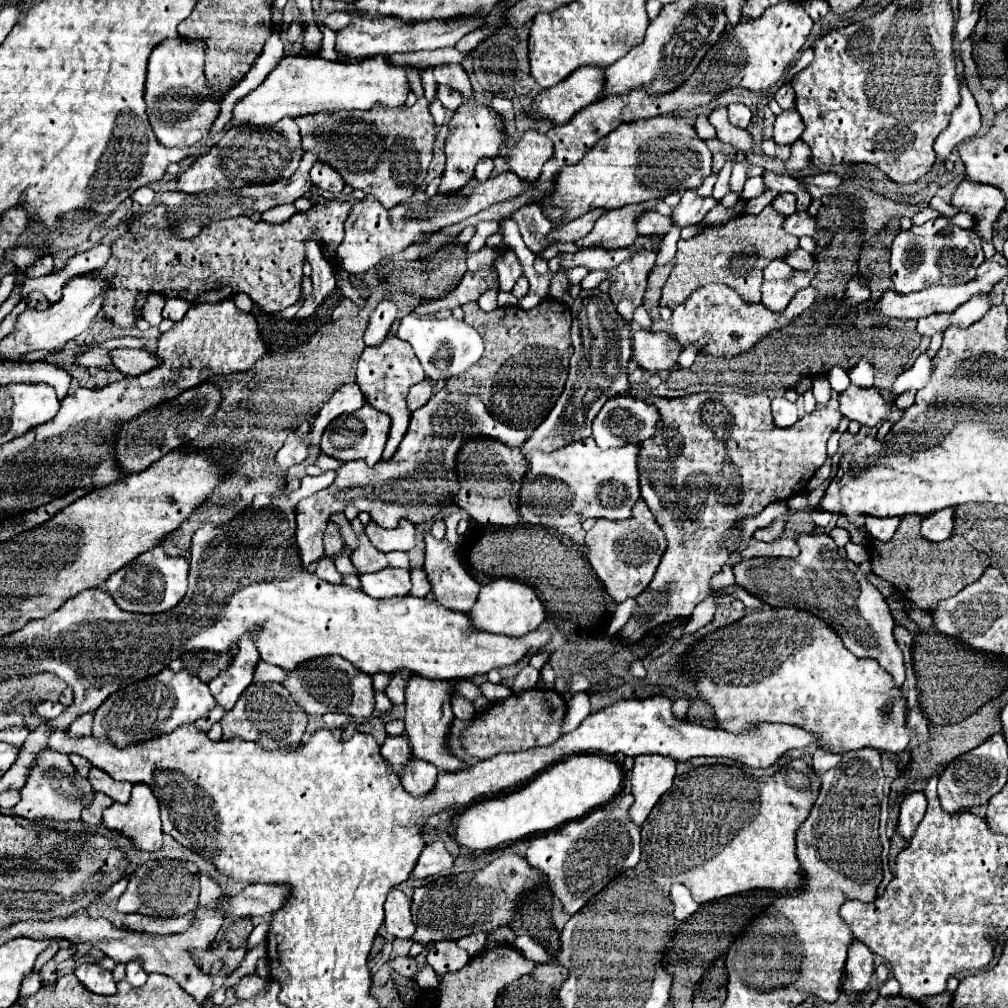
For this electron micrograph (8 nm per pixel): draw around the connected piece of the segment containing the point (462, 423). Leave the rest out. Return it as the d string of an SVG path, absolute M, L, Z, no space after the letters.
M447 389L435 393L429 403L413 413L407 435L389 461L379 461L373 467L363 461L345 463L337 471L337 479L331 487L299 501L295 543L303 569L325 555L323 525L327 525L331 513L341 509L341 503L351 503L359 511L367 511L371 521L383 529L395 529L401 519L407 519L413 525L427 525L441 519L441 505L451 505L459 493L457 457L461 447L471 439L483 437L501 441L509 447L521 447L531 437L531 431L513 429L493 419L483 407L483 401L475 395L453 393Z

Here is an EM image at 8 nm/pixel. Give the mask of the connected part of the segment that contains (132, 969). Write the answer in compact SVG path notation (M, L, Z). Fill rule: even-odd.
M137 961L127 965L127 979L129 979L129 983L131 983L131 985L141 987L141 985L147 981L147 977L149 977L149 975L143 971L143 967L141 967Z

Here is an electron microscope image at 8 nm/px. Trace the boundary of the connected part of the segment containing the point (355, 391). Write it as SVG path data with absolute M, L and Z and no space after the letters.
M357 383L343 385L343 387L323 405L323 409L319 411L319 415L315 417L313 427L311 427L311 431L307 433L307 441L309 441L311 445L319 445L325 427L327 427L335 417L339 417L339 415L343 415L343 413L351 413L351 411L363 407L365 403L367 403L367 401L365 401L365 395L361 393L361 389L359 389Z

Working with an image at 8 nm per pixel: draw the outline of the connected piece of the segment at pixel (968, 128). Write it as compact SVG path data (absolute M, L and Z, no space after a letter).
M967 85L961 87L961 105L953 111L949 127L935 139L935 155L937 161L947 161L951 151L963 143L965 139L971 139L977 135L981 127L981 115L977 109L977 103L967 89Z

